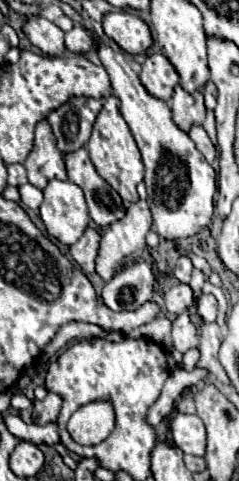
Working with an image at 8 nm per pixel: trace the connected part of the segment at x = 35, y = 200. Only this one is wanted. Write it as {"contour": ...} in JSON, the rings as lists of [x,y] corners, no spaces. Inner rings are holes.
{"contour":[[[30,183],[22,185],[20,187],[20,197],[22,197],[22,203],[34,211],[38,211],[40,203],[42,203],[42,191]]]}

